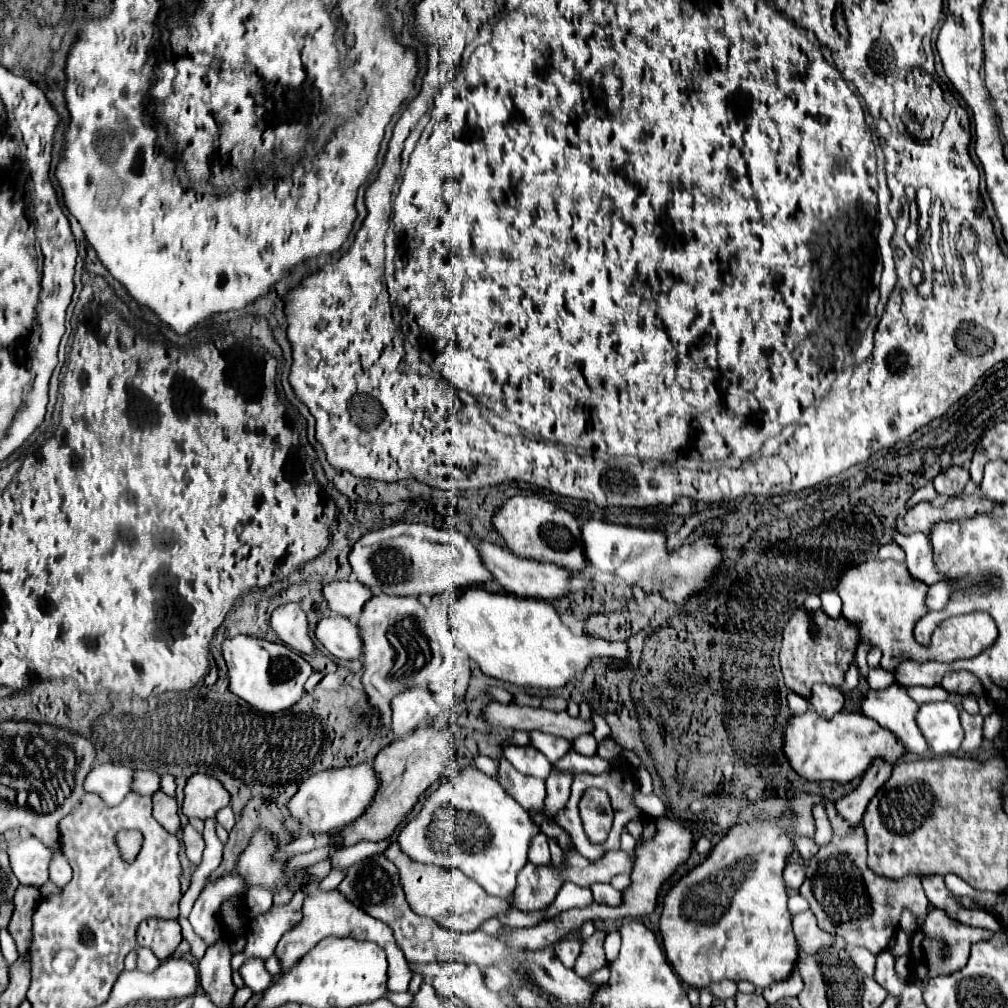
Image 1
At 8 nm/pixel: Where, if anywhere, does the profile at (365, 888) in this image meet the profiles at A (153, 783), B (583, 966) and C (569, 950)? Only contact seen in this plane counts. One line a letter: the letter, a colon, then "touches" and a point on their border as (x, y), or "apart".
A: apart
B: touches (577, 974)
C: touches (560, 959)

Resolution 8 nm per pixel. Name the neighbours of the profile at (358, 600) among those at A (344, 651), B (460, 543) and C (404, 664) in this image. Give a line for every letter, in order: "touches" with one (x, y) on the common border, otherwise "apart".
A: touches (343, 616)
B: touches (361, 583)
C: touches (362, 609)

